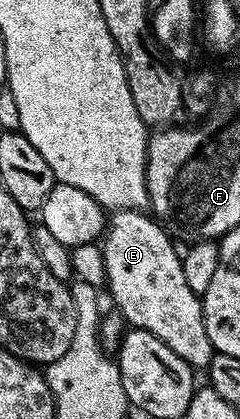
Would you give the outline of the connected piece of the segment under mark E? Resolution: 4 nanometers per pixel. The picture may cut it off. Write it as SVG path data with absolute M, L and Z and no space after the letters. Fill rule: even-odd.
M135 209L116 210L108 218L107 232L103 237L107 290L109 289L110 295L113 296L118 311L130 321L128 324L132 328L151 331L151 335L163 339L163 343L167 343L167 347L171 347L171 351L175 351L179 359L192 365L194 370L205 371L209 368L215 350L207 336L201 297L195 291L191 291L191 287L187 287L187 279L181 266L182 254L179 249L177 253L172 240L174 241L174 238L165 226L154 220L148 212Z

